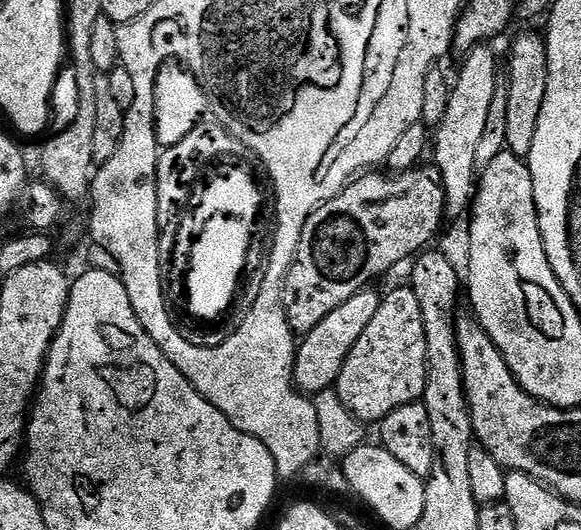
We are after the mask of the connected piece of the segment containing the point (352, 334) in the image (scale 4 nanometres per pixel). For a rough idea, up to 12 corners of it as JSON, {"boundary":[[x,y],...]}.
{"boundary":[[368,287],[329,311],[295,350],[304,394],[332,388],[380,294]]}

